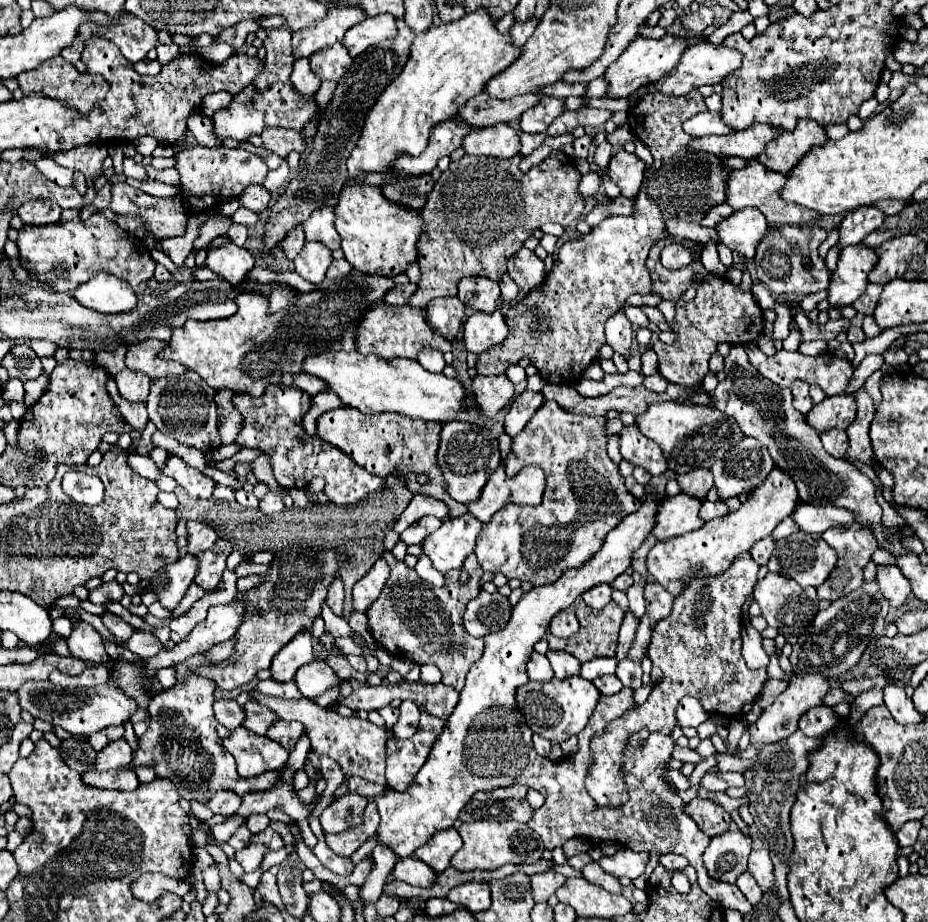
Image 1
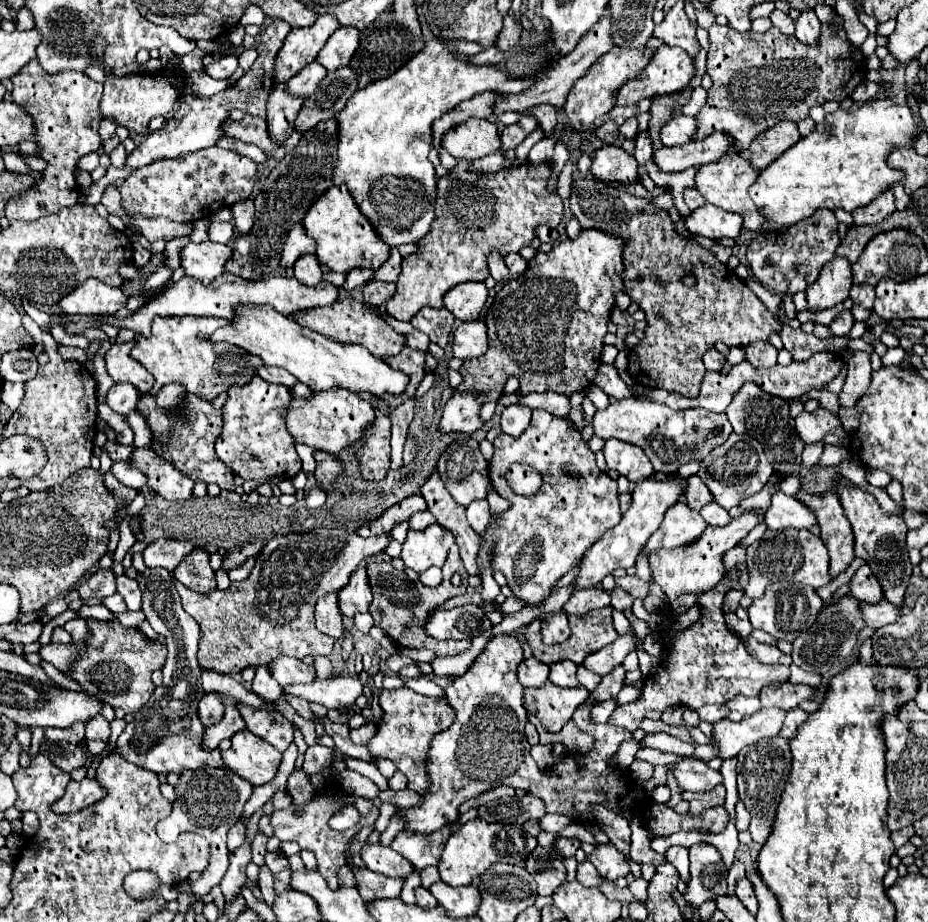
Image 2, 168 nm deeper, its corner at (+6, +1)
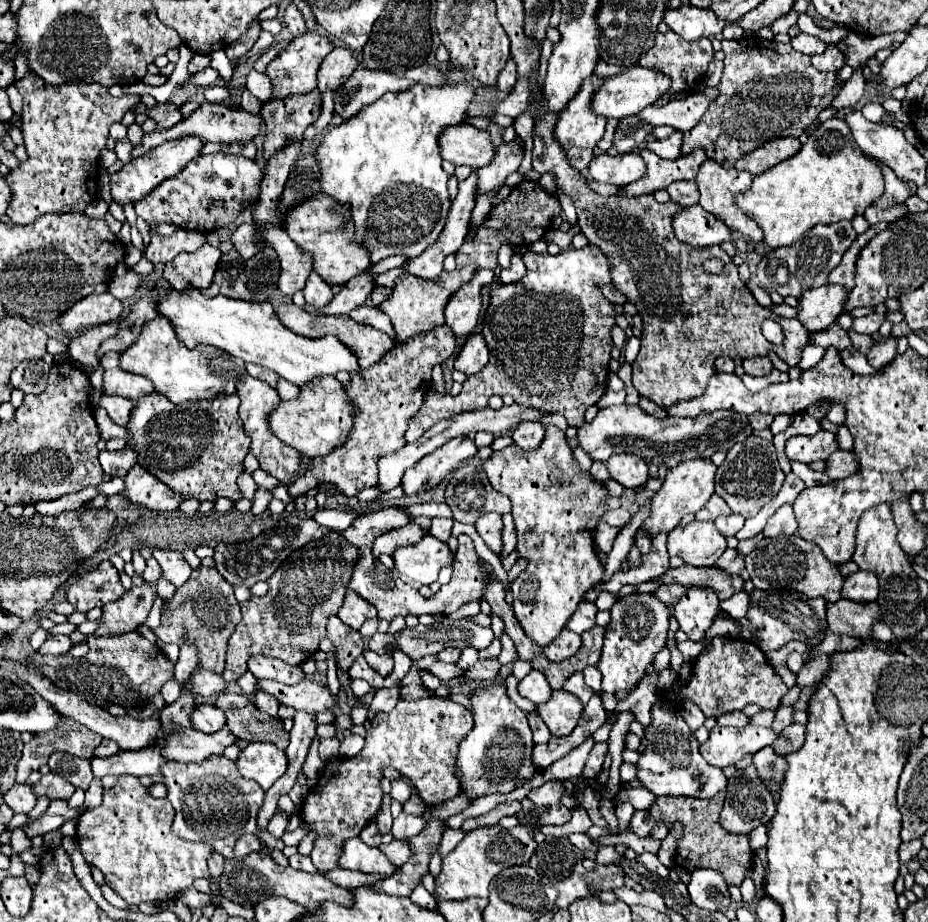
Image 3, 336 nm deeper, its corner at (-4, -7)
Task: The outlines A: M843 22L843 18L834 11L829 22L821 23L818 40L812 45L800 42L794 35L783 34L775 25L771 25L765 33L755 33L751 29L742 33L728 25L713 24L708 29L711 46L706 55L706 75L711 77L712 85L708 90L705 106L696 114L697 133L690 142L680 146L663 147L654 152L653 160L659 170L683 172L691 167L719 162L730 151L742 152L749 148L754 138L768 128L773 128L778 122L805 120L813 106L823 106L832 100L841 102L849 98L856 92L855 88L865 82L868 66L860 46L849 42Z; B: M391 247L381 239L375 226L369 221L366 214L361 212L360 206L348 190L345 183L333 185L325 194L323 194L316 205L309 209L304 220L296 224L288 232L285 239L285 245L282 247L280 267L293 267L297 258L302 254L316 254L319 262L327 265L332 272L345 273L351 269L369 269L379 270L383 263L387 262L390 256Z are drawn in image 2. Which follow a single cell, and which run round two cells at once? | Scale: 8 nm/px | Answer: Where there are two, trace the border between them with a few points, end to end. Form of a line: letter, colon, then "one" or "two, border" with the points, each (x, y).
A: two, border (694, 139), (704, 137), (716, 131), (725, 131), (732, 138), (732, 150)
B: two, border (302, 223), (304, 230), (316, 242), (316, 253)

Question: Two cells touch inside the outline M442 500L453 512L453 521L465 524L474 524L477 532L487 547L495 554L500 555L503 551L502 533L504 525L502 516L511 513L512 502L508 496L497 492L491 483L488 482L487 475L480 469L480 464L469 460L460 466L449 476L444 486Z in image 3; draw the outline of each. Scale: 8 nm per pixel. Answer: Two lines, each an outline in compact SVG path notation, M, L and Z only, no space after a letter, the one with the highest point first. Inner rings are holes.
M472 460L465 462L449 476L443 493L442 500L453 512L453 521L473 525L482 518L483 514L496 513L502 517L511 513L512 502L508 496L497 492L488 482L487 475L480 469L480 464Z
M496 513L483 514L482 518L479 518L479 521L474 525L487 547L497 555L502 554L504 548L502 540L504 525L501 515Z

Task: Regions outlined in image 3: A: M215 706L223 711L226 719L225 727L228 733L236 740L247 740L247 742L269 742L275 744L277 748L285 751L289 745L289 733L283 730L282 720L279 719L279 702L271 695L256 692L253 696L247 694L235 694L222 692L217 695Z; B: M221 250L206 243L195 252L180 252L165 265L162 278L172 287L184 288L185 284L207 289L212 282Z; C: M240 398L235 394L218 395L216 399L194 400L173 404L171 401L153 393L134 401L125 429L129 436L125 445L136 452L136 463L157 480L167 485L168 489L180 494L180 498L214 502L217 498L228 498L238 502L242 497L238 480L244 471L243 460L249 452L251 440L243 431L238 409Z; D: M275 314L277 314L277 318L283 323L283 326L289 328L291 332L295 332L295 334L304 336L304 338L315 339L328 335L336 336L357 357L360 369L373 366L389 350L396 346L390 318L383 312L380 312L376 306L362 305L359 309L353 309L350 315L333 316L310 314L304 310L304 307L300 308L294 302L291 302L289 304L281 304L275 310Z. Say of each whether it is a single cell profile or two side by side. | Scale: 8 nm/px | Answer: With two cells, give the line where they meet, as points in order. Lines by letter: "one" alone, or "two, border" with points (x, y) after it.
A: two, border (253, 696), (253, 703), (261, 712), (278, 719)
B: one
C: one
D: two, border (350, 314), (356, 321), (380, 329), (393, 338)

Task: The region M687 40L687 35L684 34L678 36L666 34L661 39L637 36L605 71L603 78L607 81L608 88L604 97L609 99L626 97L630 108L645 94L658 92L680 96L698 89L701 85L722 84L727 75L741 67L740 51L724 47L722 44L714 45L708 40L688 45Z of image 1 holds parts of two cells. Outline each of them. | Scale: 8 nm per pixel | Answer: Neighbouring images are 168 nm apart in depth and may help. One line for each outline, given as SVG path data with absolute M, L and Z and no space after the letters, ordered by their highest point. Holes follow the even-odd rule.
M666 34L661 39L637 36L605 71L603 78L607 81L608 88L604 97L609 97L609 99L629 98L629 95L639 90L641 86L658 82L663 76L670 75L674 67L678 66L681 54L688 47L687 40L687 35L684 34L678 36Z
M710 41L697 43L696 45L688 45L681 58L679 58L678 66L674 67L674 71L670 75L665 75L658 82L648 83L628 98L628 107L636 105L638 100L645 94L665 93L667 95L685 95L693 89L698 89L701 85L714 86L717 83L722 84L723 79L733 71L739 70L742 62L742 53L740 51L724 47L724 45L714 45Z

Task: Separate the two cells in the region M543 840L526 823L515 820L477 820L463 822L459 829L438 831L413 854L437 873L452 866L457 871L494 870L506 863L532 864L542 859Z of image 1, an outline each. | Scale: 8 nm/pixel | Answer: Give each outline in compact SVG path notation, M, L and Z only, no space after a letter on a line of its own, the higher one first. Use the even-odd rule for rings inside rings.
M477 820L463 822L458 829L462 840L459 851L451 858L450 866L457 871L494 870L506 863L532 864L542 859L543 840L526 823L515 820Z
M450 827L435 833L431 839L428 839L427 843L414 852L413 856L435 872L441 873L450 866L451 858L461 846L462 840L458 830L455 827Z

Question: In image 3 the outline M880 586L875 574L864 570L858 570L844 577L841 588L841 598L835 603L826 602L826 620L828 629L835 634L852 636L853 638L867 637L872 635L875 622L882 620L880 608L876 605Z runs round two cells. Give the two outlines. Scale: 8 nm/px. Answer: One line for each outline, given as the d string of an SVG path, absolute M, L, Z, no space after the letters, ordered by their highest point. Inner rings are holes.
M859 569L858 572L844 577L841 598L855 602L873 602L878 598L879 590L875 574Z
M840 598L835 603L826 602L826 620L831 632L860 638L872 635L875 622L882 618L876 601L855 602Z

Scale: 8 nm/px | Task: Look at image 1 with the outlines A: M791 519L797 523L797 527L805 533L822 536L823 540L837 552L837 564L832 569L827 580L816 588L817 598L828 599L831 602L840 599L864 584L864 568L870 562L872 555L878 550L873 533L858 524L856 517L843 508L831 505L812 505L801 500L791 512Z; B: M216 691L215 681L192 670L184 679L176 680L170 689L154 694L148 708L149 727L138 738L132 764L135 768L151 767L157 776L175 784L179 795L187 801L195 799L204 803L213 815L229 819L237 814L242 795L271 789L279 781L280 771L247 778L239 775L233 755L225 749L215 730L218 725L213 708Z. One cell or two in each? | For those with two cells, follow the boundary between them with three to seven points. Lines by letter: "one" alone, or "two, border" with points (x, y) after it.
A: two, border (857, 524), (851, 523), (849, 525), (830, 527), (822, 535)
B: two, border (241, 796), (228, 789), (219, 789), (203, 802)

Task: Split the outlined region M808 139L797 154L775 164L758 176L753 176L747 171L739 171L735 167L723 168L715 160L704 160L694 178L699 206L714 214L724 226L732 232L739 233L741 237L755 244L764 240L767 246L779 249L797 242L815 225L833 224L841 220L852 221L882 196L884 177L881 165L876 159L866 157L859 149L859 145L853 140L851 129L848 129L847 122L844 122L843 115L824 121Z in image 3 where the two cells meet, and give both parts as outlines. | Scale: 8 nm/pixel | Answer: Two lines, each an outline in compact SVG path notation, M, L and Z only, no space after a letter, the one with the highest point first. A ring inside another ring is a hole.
M843 115L824 121L808 139L797 154L754 176L751 187L735 195L735 205L739 211L757 222L759 229L763 231L763 240L772 249L791 246L815 225L833 224L841 220L852 221L874 204L884 191L881 165L876 159L866 157L859 149Z
M704 160L699 168L697 175L695 175L695 182L698 190L698 204L710 214L714 214L727 226L732 232L737 232L741 237L752 241L755 244L763 241L763 231L759 229L759 225L752 218L749 218L742 211L739 211L735 205L735 195L740 194L742 191L751 187L753 175L747 171L739 171L735 167L731 169L723 168L715 160Z

